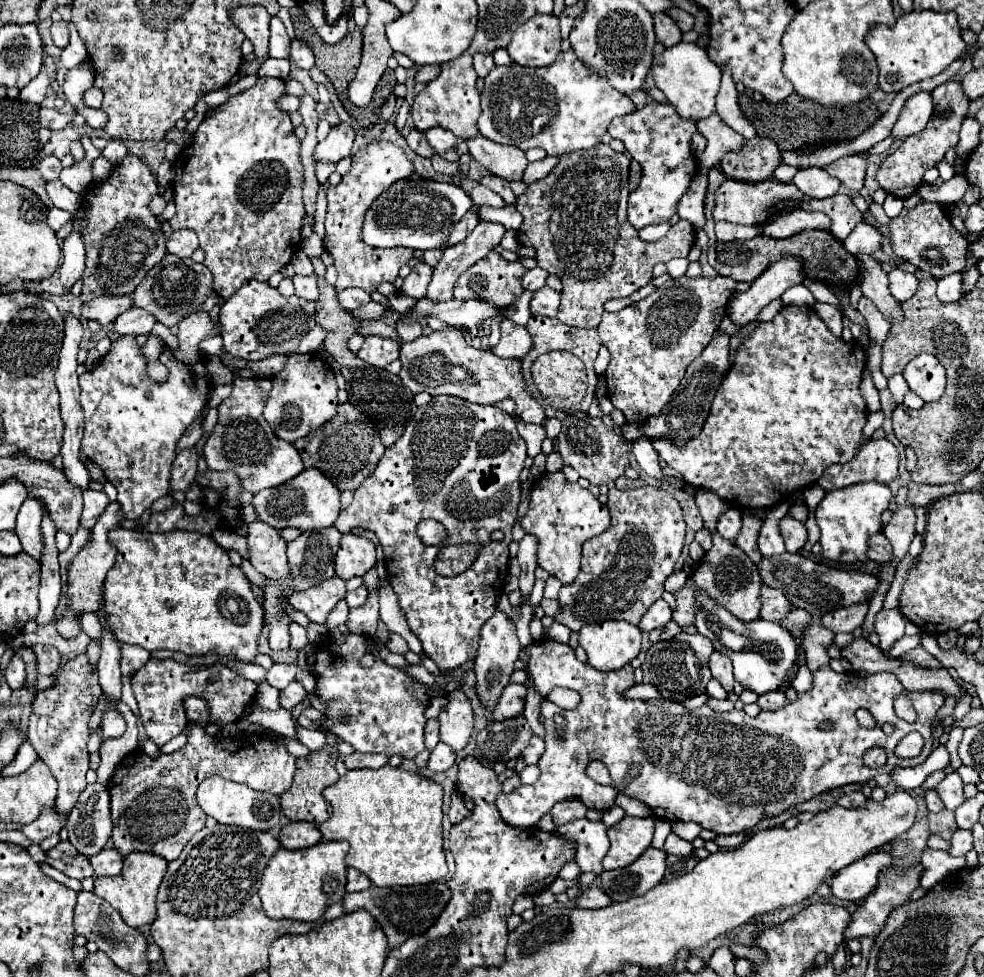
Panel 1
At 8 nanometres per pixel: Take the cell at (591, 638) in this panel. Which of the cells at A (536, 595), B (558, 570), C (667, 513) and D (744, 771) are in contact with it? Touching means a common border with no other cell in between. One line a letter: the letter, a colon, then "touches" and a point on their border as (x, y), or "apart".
A: apart
B: apart
C: touches (609, 619)
D: touches (607, 671)

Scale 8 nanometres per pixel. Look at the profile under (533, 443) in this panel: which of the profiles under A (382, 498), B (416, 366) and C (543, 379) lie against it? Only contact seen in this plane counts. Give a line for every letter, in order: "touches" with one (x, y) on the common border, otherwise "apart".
A: touches (521, 437)
B: touches (530, 422)
C: apart

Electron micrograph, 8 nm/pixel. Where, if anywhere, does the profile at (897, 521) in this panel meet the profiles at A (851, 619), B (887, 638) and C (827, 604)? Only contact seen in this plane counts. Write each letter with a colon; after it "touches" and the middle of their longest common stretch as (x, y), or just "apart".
A: touches (865, 615)
B: touches (874, 619)
C: touches (877, 589)

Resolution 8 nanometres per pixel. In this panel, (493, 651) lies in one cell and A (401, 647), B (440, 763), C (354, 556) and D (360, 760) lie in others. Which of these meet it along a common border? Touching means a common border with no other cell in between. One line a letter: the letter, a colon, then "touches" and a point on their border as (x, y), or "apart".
A: apart
B: apart
C: apart
D: apart

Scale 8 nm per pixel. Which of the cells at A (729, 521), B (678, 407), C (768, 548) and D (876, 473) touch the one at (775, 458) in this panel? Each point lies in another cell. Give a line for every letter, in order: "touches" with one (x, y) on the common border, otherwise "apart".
A: touches (735, 508)
B: touches (704, 420)
C: touches (778, 503)
D: touches (838, 463)

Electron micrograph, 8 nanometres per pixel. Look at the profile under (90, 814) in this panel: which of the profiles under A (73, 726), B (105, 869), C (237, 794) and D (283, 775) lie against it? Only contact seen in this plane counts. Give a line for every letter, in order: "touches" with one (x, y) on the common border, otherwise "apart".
A: touches (76, 801)
B: touches (98, 852)
C: apart
D: touches (110, 812)

